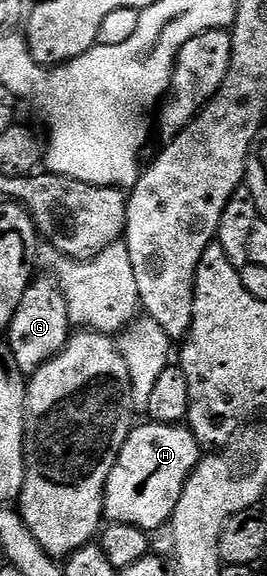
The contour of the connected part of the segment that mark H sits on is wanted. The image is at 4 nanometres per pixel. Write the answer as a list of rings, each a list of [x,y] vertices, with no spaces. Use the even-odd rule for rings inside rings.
[[[146,421],[140,427],[132,426],[123,442],[121,453],[109,473],[109,481],[103,494],[103,513],[112,524],[138,527],[146,533],[153,533],[158,527],[166,528],[171,514],[177,509],[177,501],[187,484],[187,478],[195,471],[201,458],[199,442],[190,429],[183,425]]]

